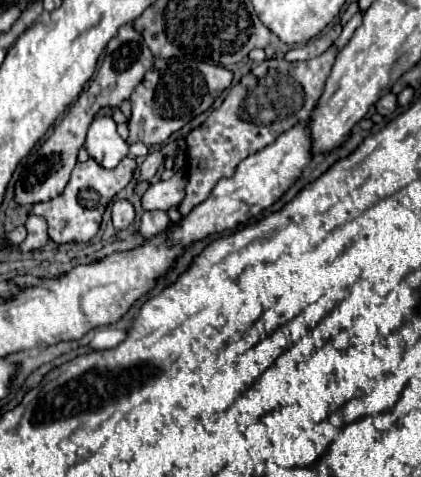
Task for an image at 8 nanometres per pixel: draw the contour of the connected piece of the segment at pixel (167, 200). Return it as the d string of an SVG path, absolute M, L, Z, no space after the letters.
M176 173L174 177L166 179L166 181L152 183L142 197L144 209L148 209L148 211L152 211L152 209L168 211L170 207L180 205L182 197L184 197L184 185L186 185L184 173Z

